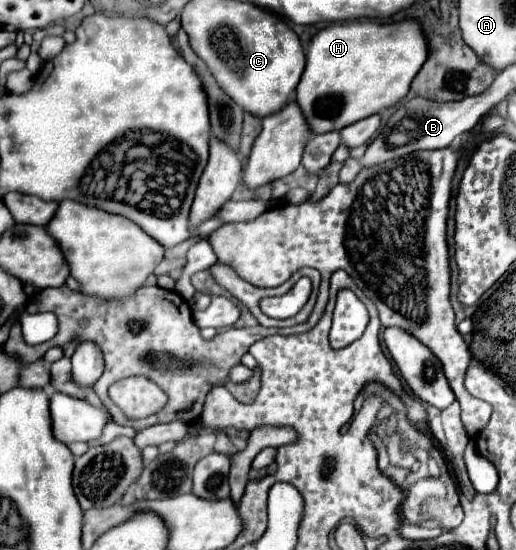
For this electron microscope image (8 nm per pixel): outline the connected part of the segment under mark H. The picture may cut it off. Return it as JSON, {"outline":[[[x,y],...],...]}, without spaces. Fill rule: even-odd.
{"outline":[[[413,18],[391,24],[373,20],[333,24],[313,36],[295,100],[315,134],[341,130],[401,102],[427,56],[429,40]]]}

